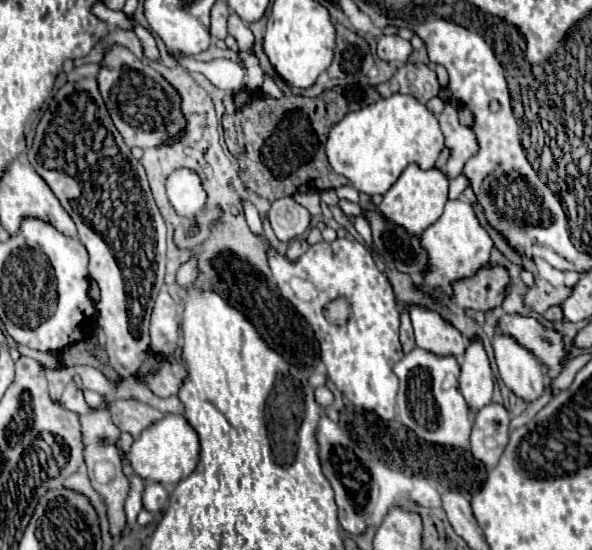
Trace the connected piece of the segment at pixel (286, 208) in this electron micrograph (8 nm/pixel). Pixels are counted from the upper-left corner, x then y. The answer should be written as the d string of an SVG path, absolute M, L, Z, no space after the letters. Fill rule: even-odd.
M281 198L271 204L269 222L281 242L291 242L307 232L311 224L311 214L293 198Z

